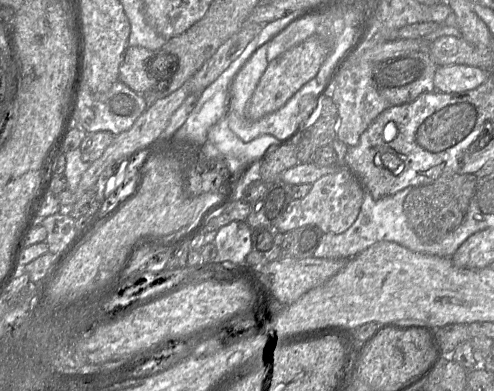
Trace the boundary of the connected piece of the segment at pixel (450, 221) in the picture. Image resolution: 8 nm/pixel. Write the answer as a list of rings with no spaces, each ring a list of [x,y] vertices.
[[[473,173],[442,177],[430,184],[413,187],[404,201],[404,211],[411,228],[425,242],[442,242],[463,223],[475,192],[478,177]]]

